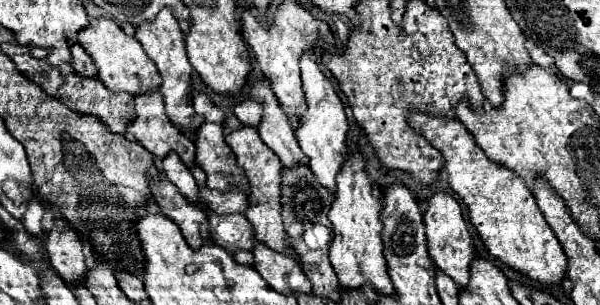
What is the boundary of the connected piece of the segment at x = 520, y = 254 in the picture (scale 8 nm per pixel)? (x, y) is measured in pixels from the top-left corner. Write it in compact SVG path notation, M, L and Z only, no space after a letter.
M411 111L409 113L409 125L423 133L427 137L427 141L441 151L445 165L443 169L449 175L449 187L463 199L463 203L469 209L469 219L471 223L477 227L485 247L489 249L489 253L497 259L501 259L505 265L513 267L515 271L525 273L527 277L553 285L559 283L561 279L565 279L565 253L555 237L555 233L551 231L551 227L547 225L533 193L527 189L527 185L523 185L523 181L519 181L519 177L515 177L515 173L511 173L511 169L503 169L503 165L495 165L495 161L487 161L487 155L483 153L483 149L479 149L479 145L475 145L475 139L471 137L469 129L457 119L457 117L441 117L441 115L429 115L429 113L419 113L419 111Z

